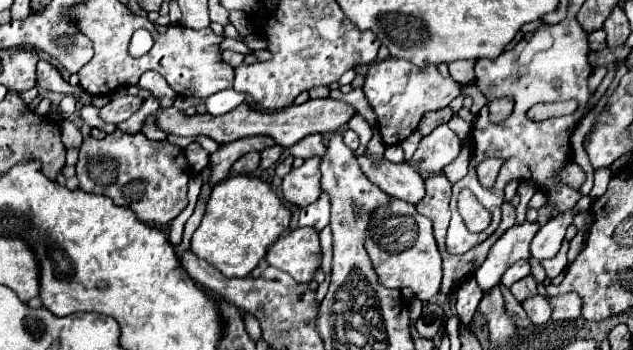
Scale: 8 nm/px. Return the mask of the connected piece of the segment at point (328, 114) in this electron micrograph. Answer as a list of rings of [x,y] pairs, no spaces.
[[[148,97],[142,101],[140,109],[126,121],[122,121],[118,125],[120,131],[128,131],[128,133],[138,133],[144,125],[144,117],[150,115],[150,113],[156,113],[158,115],[158,127],[170,135],[206,135],[210,139],[214,139],[216,143],[224,145],[224,143],[230,143],[230,141],[236,141],[236,139],[242,139],[242,137],[250,137],[250,135],[268,135],[272,137],[278,145],[284,145],[284,147],[292,147],[290,153],[294,157],[302,157],[302,159],[310,159],[310,157],[322,157],[326,147],[322,143],[322,135],[318,133],[332,133],[336,129],[340,129],[344,123],[350,121],[350,117],[356,113],[350,105],[342,103],[342,101],[334,101],[330,97],[326,99],[310,99],[302,105],[290,105],[286,109],[280,109],[280,111],[254,111],[250,109],[246,103],[240,103],[236,109],[232,109],[230,113],[226,115],[220,115],[220,117],[214,117],[210,113],[204,113],[204,115],[192,115],[192,117],[186,117],[182,111],[176,111],[176,107],[170,107],[170,109],[160,109],[160,103],[156,97]]]

